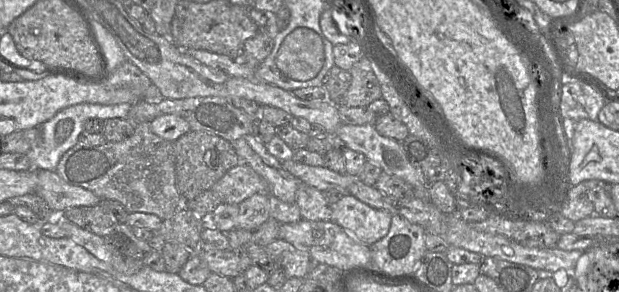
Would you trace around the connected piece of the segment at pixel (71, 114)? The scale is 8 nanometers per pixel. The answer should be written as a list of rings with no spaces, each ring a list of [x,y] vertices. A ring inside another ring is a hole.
[[[81,103],[69,106],[59,111],[50,120],[40,125],[41,144],[32,148],[26,155],[34,170],[56,171],[62,156],[78,142],[78,137],[84,130],[84,123],[88,119],[98,118],[108,120],[111,118],[128,118],[132,105],[128,103],[116,105],[103,105],[93,103]]]

